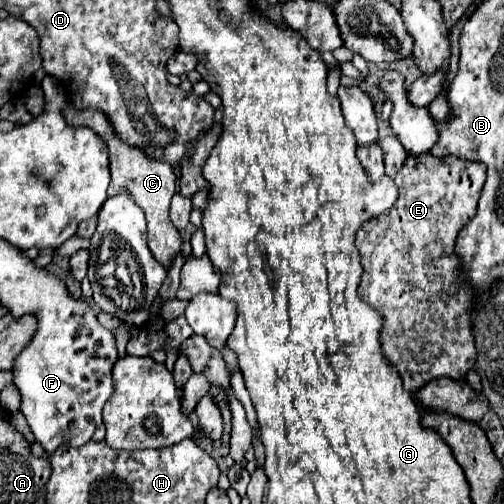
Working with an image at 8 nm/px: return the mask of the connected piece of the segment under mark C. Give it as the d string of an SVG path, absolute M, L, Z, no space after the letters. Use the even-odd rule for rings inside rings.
M67 105L63 109L63 117L65 117L67 125L91 127L109 145L109 159L111 159L109 195L115 195L121 189L127 189L135 197L135 203L141 205L141 209L145 211L145 217L147 217L147 243L149 243L149 251L153 253L153 257L165 269L171 269L171 263L181 253L181 245L183 245L183 237L181 237L179 229L175 229L175 225L169 219L169 205L171 205L171 197L175 195L175 181L177 181L171 165L165 165L163 161L149 159L143 151L131 149L129 145L123 145L115 137L115 133L111 133L111 125L107 125L107 117L103 117L103 113L99 113L97 109L83 109L83 111L79 111L73 105Z

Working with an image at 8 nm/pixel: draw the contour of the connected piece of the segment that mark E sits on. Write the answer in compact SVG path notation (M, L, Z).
M425 153L425 155L409 155L403 169L397 173L395 177L395 185L399 189L399 199L397 203L381 217L375 217L371 221L365 221L359 231L357 231L357 239L355 239L355 247L359 249L361 253L361 265L363 265L363 277L361 277L361 283L357 287L357 295L369 305L373 307L381 317L383 317L383 329L379 333L379 343L381 343L381 353L383 357L389 361L391 367L395 367L403 379L403 385L409 393L415 393L415 389L419 389L419 385L425 385L427 381L431 379L439 379L439 377L449 377L449 379L465 379L467 371L475 365L475 357L477 357L477 351L475 351L475 339L471 335L471 309L473 309L473 293L471 293L471 287L465 283L463 277L457 275L457 269L459 269L459 259L455 257L453 253L453 247L455 247L455 239L457 239L457 233L475 217L475 209L477 209L477 199L479 199L479 193L483 189L483 183L485 183L485 165L483 163L475 163L475 161L467 161L467 159L459 159L459 157L433 157L431 153Z

